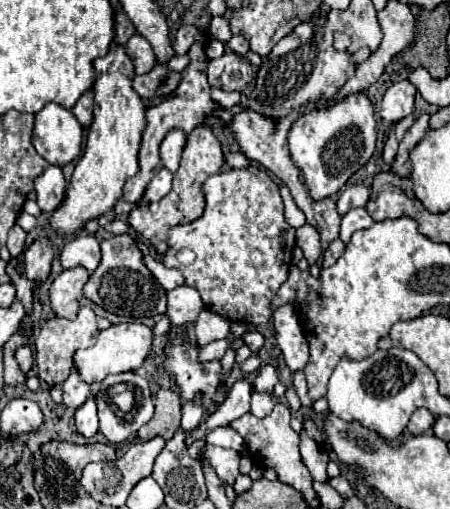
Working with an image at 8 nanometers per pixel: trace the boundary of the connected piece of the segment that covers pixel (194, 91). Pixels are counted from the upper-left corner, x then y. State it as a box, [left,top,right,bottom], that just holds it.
[121,30,217,204]

